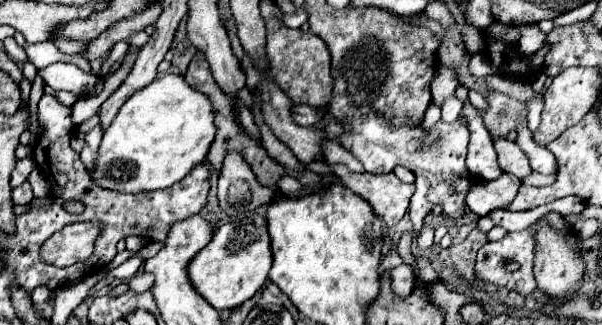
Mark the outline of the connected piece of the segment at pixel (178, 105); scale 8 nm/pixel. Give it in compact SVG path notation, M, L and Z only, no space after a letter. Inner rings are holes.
M181 74L159 76L123 104L119 116L115 116L111 128L103 134L91 178L101 188L115 192L137 194L141 190L169 188L205 160L215 136L211 98L191 88ZM111 170L117 170L119 178Z

